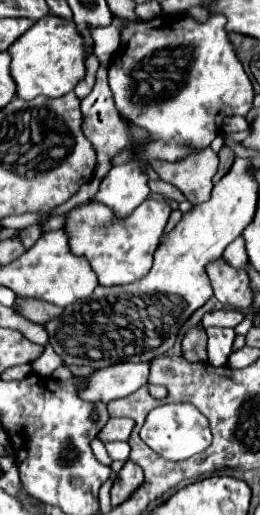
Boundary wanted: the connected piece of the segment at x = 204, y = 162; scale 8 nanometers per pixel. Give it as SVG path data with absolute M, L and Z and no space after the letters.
M210 147L192 151L182 161L176 163L158 159L152 159L150 163L152 169L158 173L158 177L176 185L192 205L210 199L212 177L218 169L218 155Z

